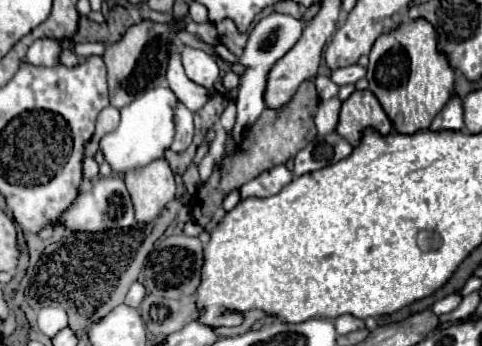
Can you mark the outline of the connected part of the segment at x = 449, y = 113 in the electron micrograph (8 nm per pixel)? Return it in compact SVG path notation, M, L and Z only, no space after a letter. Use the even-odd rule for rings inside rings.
M452 96L452 100L442 108L442 112L438 112L438 116L430 124L430 130L432 132L442 132L442 130L460 132L460 130L464 130L462 102L458 96Z

